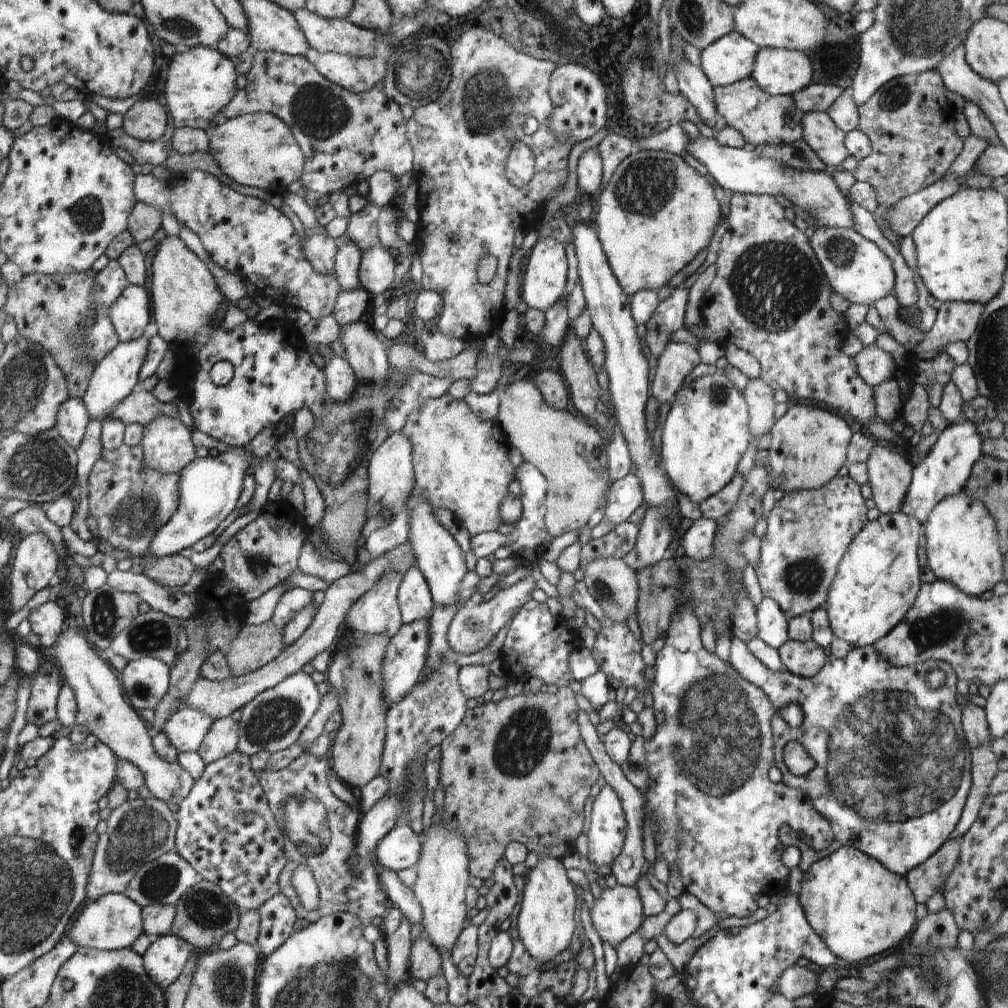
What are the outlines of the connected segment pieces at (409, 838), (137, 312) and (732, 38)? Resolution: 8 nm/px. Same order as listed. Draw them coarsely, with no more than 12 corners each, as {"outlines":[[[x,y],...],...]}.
{"outlines":[[[398,823],[374,859],[398,873],[418,863],[422,843]],[[130,286],[109,318],[120,342],[144,335],[150,300],[144,286]],[[733,31],[701,50],[713,87],[751,77],[758,50]]]}

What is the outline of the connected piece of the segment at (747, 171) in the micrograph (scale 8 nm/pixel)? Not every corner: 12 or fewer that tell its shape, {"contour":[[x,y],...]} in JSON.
{"contour":[[690,138],[686,153],[734,193],[784,196],[817,228],[854,230],[829,172]]}

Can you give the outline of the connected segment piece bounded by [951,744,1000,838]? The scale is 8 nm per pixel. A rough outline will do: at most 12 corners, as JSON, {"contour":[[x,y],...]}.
{"contour":[[987,744],[971,750],[971,788],[951,838],[978,819],[990,782],[998,776]]}

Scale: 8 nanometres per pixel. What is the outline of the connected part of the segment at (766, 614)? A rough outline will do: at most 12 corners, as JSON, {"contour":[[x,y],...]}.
{"contour":[[764,597],[756,609],[758,637],[778,650],[788,639],[788,618]]}

